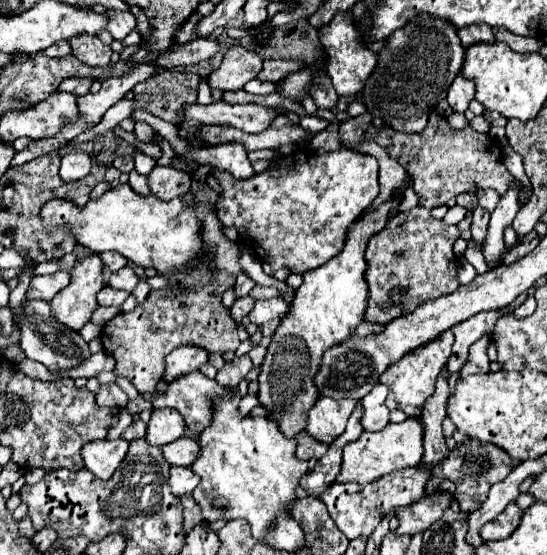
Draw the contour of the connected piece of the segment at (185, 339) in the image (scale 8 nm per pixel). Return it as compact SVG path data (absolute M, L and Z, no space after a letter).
M190 193L184 195L184 201L194 205L198 219L204 223L204 239L216 251L216 259L214 259L216 279L210 283L208 275L202 269L192 271L190 275L174 273L168 277L170 285L166 289L150 291L148 299L140 303L136 309L128 313L120 313L114 319L110 319L102 327L102 335L100 335L104 349L116 359L114 373L118 377L126 377L140 391L140 395L156 391L158 381L164 377L164 363L166 363L164 359L172 349L184 347L184 345L196 345L206 349L208 353L224 355L226 351L236 351L240 345L236 323L230 311L220 301L222 293L234 285L236 275L240 273L238 243L232 243L230 239L224 237L222 225L210 207L206 205L198 207Z

